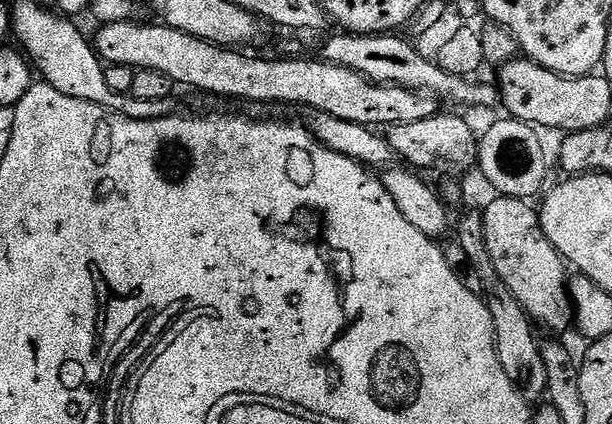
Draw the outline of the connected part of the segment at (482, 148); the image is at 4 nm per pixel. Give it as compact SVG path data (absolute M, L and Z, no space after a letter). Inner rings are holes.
M510 116L504 117L504 122L495 122L487 130L487 135L482 135L479 143L478 169L483 169L489 185L500 195L508 198L522 198L524 200L534 199L534 194L543 186L547 178L547 158L543 155L543 146L539 143L536 127L518 121Z

